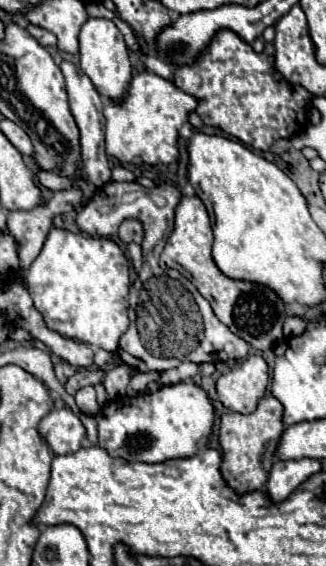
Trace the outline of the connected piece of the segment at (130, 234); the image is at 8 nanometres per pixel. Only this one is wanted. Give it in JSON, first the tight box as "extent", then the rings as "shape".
{"extent":[119,220,145,244],"shape":[[[125,220],[121,226],[119,226],[119,238],[129,244],[129,242],[137,242],[141,244],[143,242],[143,236],[145,236],[145,230],[143,230],[143,224],[139,220]]]}

